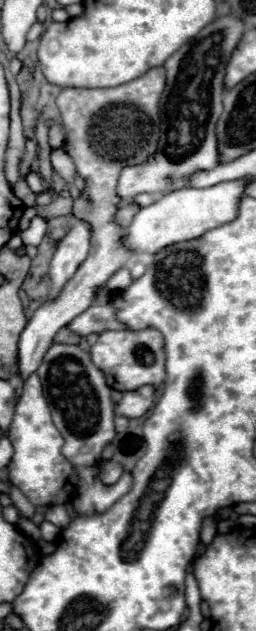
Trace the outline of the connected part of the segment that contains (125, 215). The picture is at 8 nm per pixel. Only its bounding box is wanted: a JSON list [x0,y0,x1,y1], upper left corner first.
[116,204,140,228]

